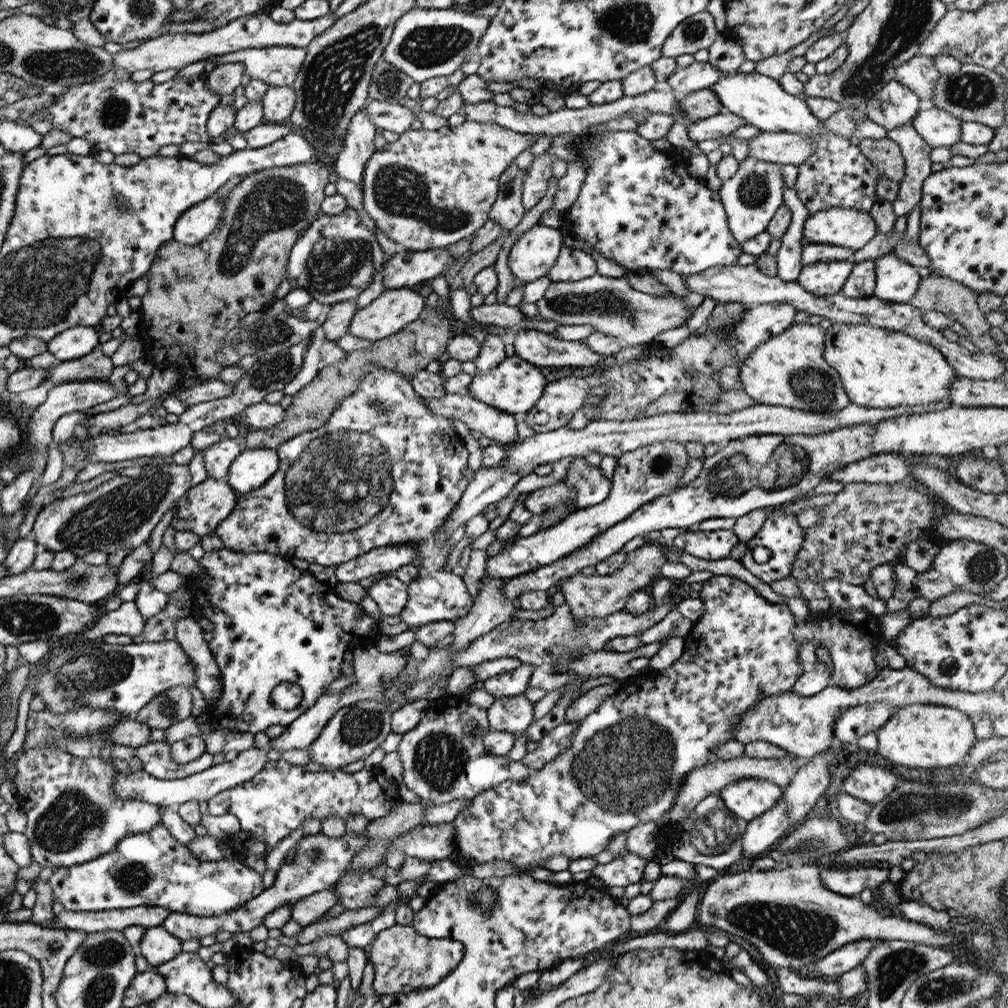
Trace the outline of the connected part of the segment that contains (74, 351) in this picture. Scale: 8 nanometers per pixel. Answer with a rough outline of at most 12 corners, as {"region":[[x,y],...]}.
{"region":[[74,326],[52,336],[46,351],[59,362],[99,344],[94,327]]}

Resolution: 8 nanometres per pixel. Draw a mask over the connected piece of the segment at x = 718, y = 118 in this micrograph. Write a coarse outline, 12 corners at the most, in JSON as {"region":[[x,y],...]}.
{"region":[[724,110],[689,123],[689,140],[723,137],[746,122]]}

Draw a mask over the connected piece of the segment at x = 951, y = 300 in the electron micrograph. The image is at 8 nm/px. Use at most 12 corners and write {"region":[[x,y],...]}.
{"region":[[944,276],[921,277],[908,303],[956,320],[965,339],[996,354],[977,295]]}

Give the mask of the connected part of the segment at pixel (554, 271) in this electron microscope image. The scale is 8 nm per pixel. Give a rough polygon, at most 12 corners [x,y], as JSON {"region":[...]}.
{"region":[[562,246],[546,272],[553,282],[576,282],[596,273],[592,256]]}

